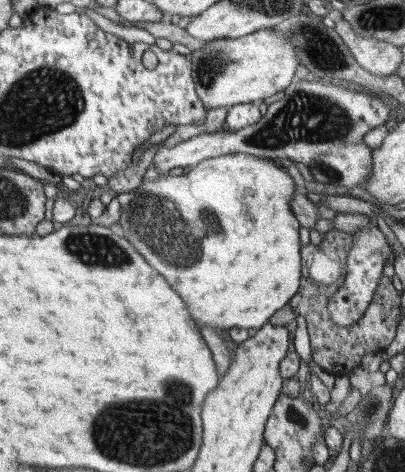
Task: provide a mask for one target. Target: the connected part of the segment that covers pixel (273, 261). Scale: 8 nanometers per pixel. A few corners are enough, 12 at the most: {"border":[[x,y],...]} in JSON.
{"border":[[236,153],[115,197],[202,327],[300,285],[295,183]]}

